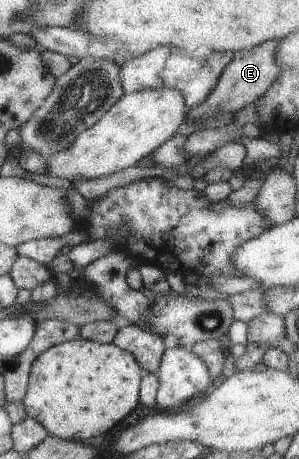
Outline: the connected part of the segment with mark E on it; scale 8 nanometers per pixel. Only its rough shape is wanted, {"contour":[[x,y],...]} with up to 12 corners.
{"contour":[[278,41],[233,52],[209,95],[185,114],[235,113],[279,75]]}

